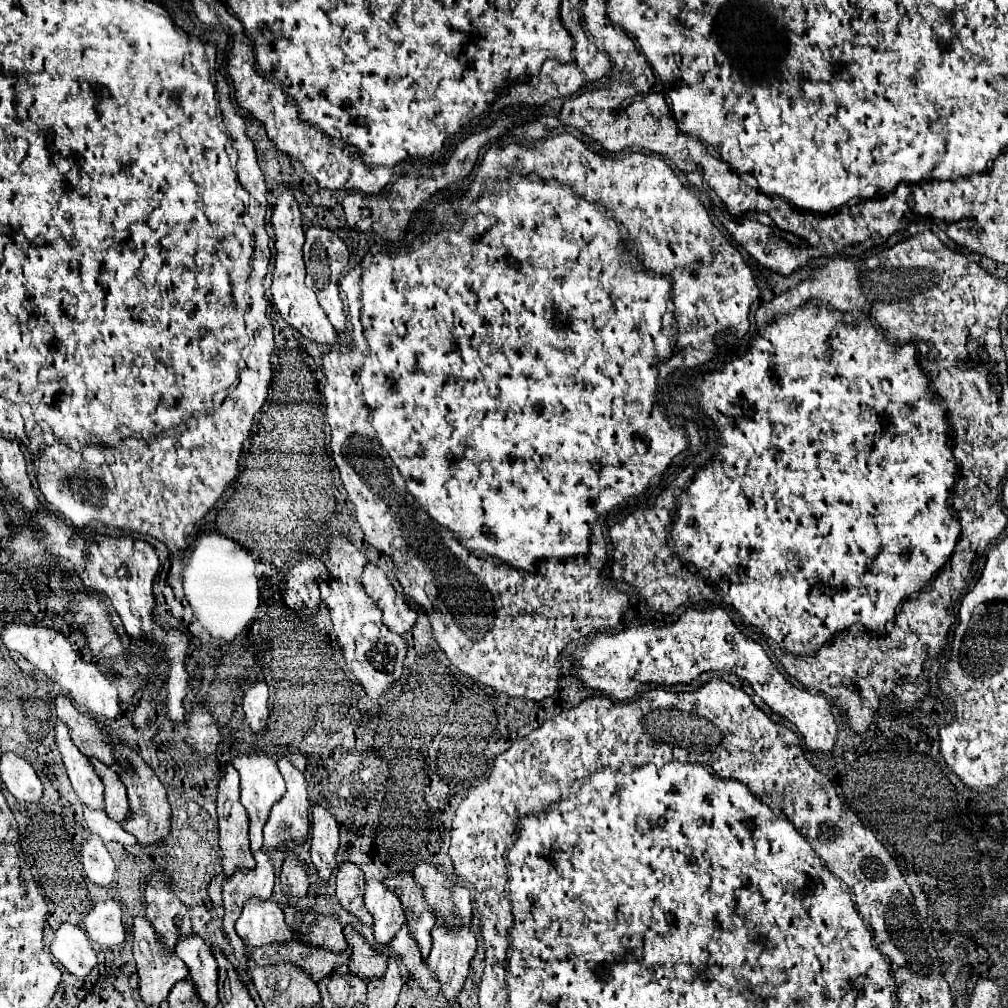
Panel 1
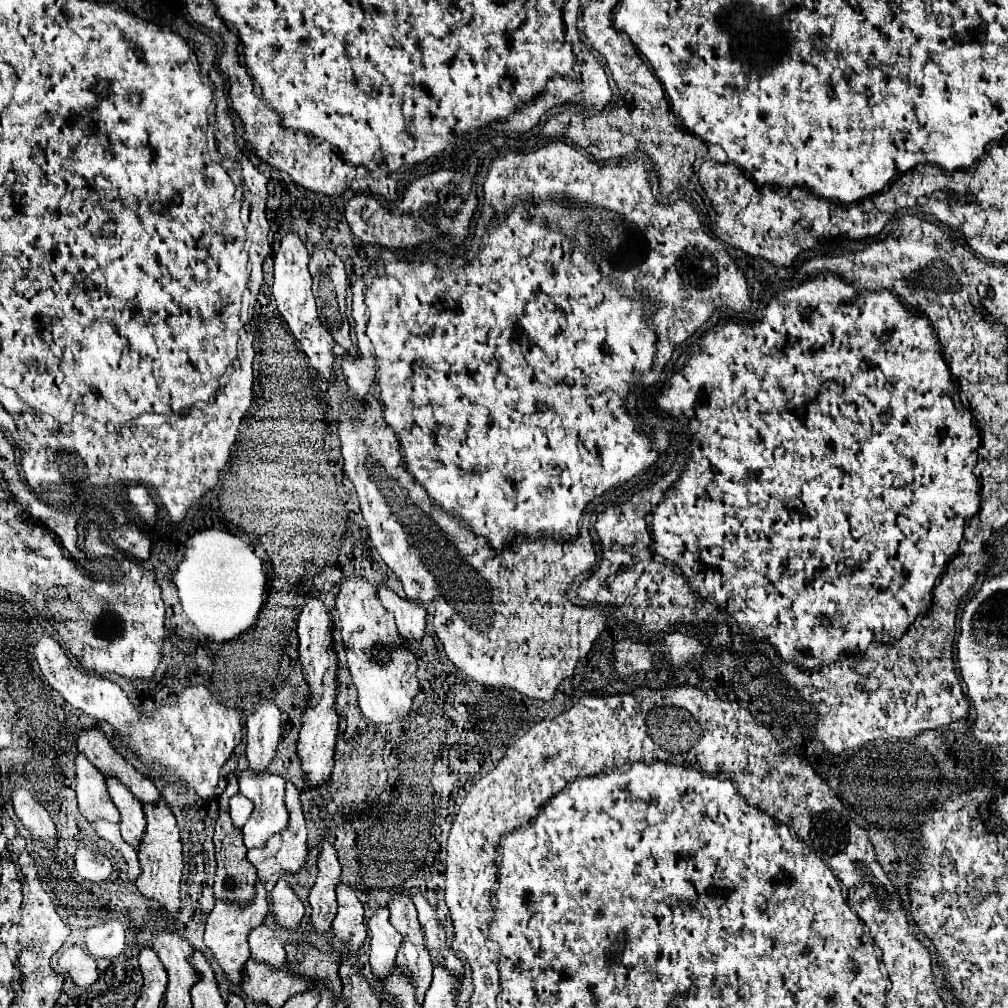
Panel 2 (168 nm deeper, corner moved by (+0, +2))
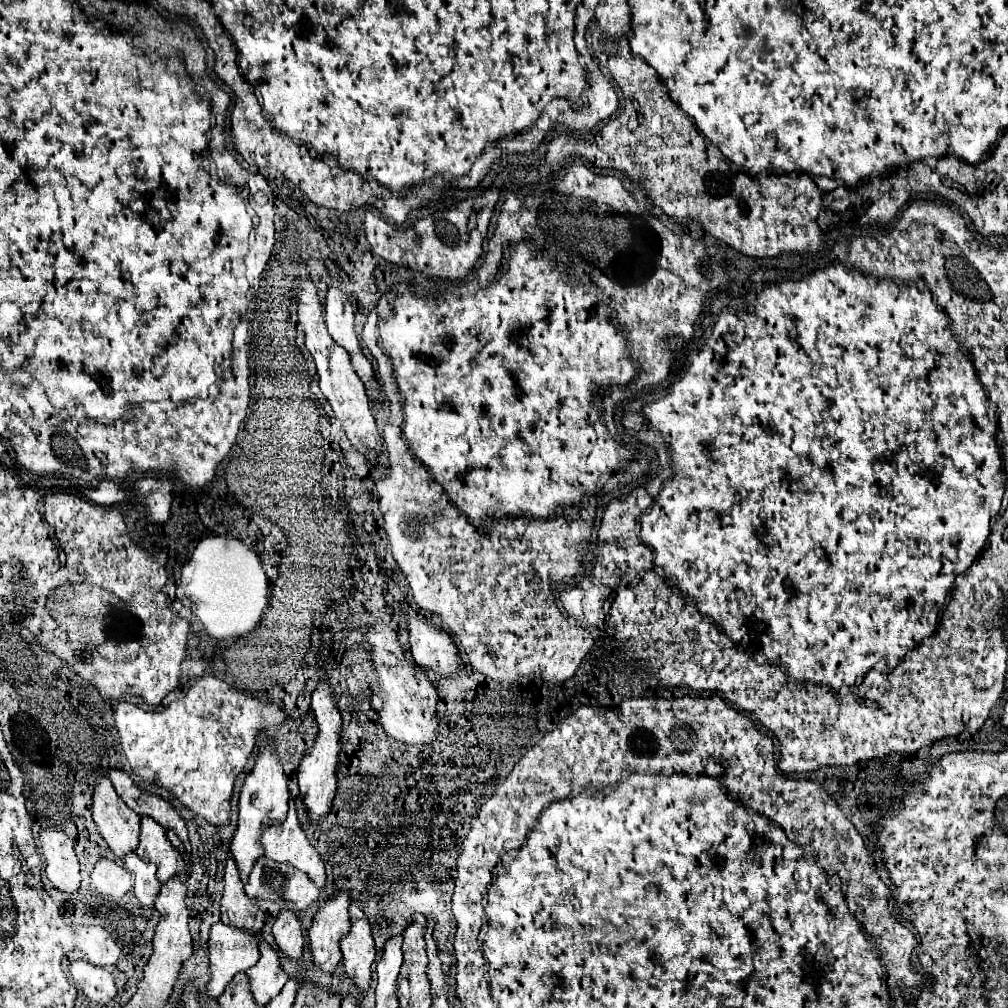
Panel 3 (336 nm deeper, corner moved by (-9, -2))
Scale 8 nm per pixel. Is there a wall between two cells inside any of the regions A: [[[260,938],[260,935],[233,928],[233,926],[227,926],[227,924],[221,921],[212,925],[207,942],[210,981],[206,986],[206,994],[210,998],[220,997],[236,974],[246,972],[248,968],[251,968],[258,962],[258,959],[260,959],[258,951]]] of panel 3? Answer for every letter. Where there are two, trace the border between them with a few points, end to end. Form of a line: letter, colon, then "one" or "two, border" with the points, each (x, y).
A: one

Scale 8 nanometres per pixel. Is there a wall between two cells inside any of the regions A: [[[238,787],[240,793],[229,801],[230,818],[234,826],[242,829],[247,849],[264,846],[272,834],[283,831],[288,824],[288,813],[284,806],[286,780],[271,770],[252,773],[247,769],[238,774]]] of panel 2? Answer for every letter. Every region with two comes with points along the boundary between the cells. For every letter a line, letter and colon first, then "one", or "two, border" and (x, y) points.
A: two, border (240, 793), (251, 803), (250, 814), (242, 828)

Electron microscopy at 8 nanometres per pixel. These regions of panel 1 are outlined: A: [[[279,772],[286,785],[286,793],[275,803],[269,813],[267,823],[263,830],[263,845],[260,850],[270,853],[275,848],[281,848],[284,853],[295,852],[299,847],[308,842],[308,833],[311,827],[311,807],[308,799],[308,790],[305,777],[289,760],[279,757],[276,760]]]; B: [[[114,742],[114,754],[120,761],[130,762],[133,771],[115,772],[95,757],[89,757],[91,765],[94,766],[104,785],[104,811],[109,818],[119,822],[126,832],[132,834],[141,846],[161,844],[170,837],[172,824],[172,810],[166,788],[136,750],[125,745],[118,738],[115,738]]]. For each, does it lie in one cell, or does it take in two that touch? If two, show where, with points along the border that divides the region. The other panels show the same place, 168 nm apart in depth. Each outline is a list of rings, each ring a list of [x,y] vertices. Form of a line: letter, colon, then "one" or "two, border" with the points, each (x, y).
A: one
B: two, border (118, 772), (118, 776), (126, 789), (130, 808), (130, 814), (119, 822)

